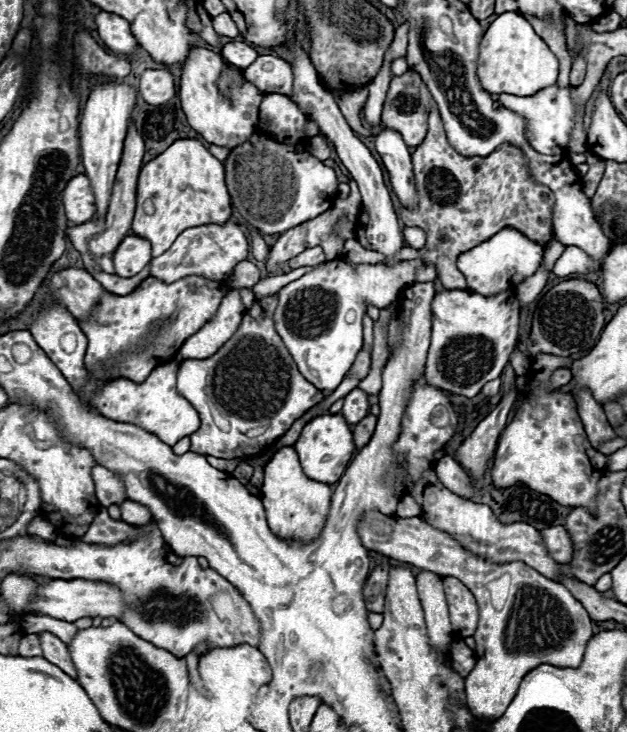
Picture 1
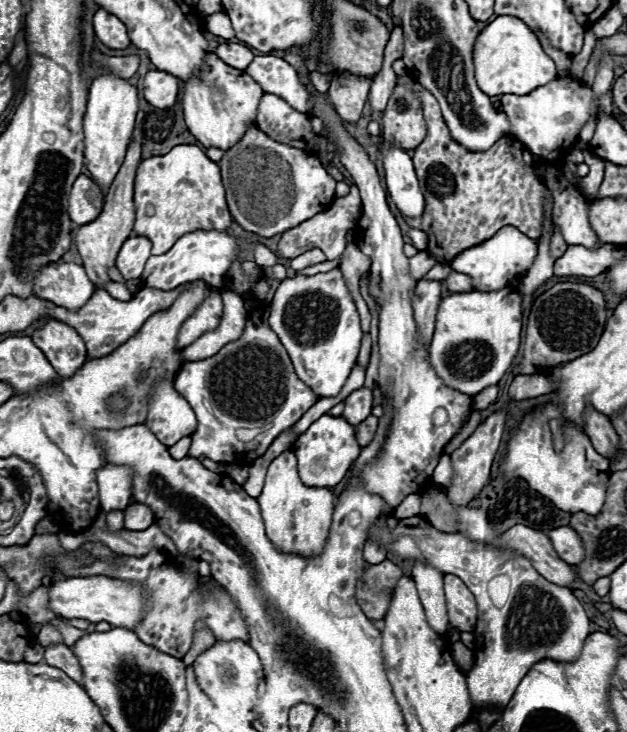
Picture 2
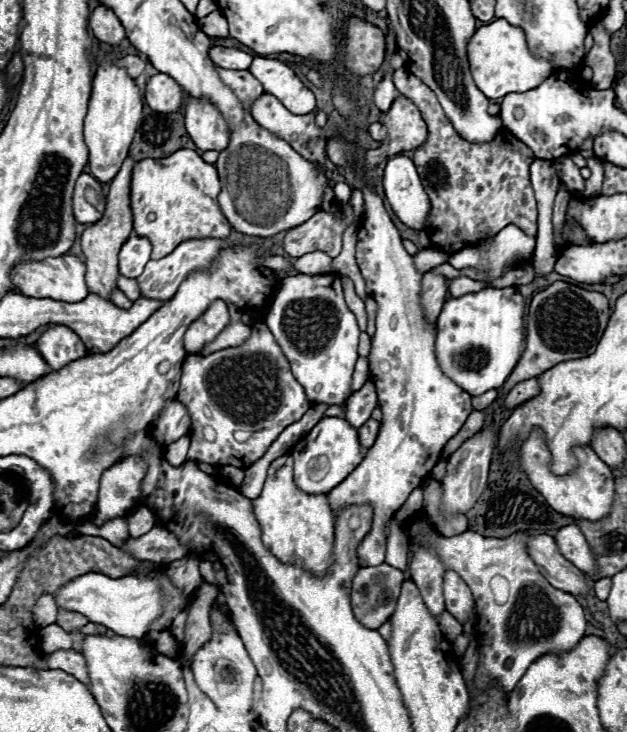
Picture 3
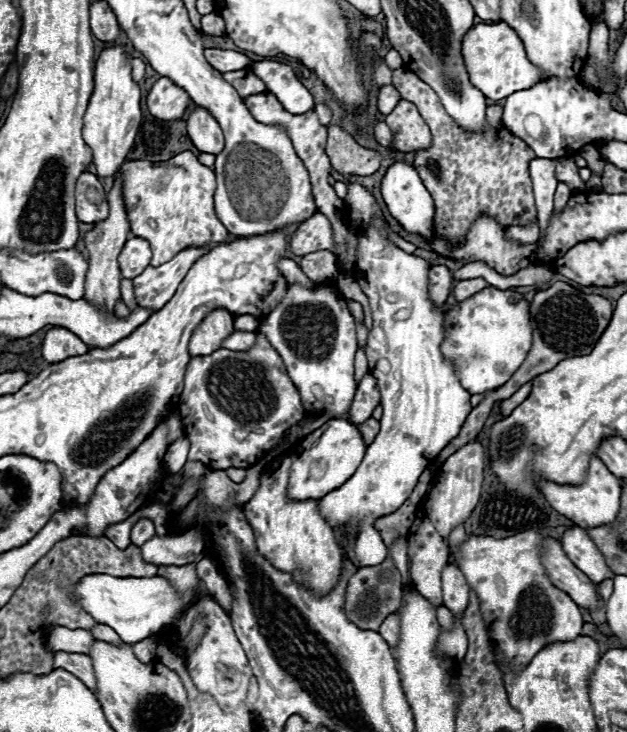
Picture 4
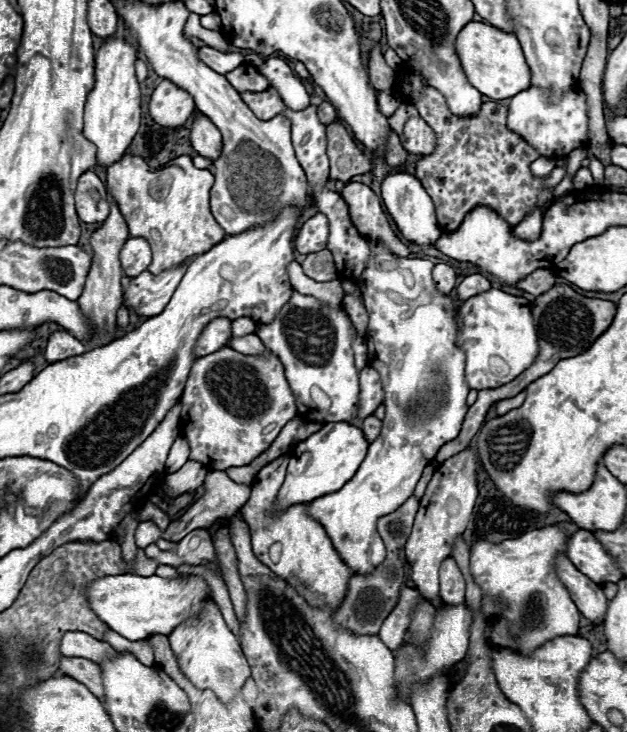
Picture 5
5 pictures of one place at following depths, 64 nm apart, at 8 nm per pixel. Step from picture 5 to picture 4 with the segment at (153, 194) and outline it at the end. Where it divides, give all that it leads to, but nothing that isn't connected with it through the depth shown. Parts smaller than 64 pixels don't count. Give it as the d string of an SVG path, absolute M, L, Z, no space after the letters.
M186 150L168 162L156 162L156 168L148 160L128 160L120 172L124 174L124 204L132 234L150 242L152 266L170 260L180 248L226 240L228 230L214 212L214 170L200 164L194 152Z

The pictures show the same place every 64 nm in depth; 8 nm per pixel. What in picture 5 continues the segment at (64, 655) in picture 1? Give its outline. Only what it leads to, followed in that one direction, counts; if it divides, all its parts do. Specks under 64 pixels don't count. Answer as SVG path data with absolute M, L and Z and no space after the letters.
M62 656L60 658L60 672L64 672L66 676L72 676L76 680L80 680L82 684L88 686L88 690L92 694L96 694L98 698L104 698L104 686L102 686L100 666L96 662L86 660L86 658L68 658L68 656Z

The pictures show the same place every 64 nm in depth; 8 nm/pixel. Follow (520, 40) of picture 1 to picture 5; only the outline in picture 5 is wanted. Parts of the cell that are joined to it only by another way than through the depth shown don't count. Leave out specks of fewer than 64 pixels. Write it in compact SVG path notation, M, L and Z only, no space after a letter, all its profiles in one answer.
M470 22L456 38L456 52L460 56L462 68L470 84L492 100L512 98L516 92L530 88L530 78L532 78L530 66L524 60L516 34L512 32L504 32L496 26L482 22Z

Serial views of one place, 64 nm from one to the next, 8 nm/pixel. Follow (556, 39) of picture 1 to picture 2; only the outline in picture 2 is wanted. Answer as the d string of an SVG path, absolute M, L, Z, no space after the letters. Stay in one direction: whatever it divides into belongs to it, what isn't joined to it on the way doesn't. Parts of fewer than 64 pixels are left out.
M538 30L538 38L540 38L540 42L542 42L542 46L544 46L544 50L552 56L552 60L556 62L556 66L558 66L558 76L560 78L566 78L568 76L568 68L570 68L570 58L564 54L564 52L560 52L558 48L554 48L552 44L550 44L550 40Z

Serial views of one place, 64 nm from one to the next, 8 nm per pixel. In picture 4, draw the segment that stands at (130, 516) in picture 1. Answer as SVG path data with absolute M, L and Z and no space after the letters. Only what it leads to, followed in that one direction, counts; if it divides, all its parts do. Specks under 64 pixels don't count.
M140 518L134 526L132 526L132 544L140 546L144 540L152 538L156 532L154 532L154 524L150 518Z

